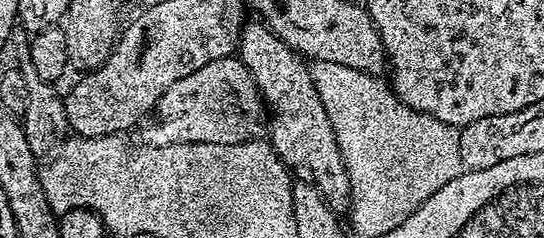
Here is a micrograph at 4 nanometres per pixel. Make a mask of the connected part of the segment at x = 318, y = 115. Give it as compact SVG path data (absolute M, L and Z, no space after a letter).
M261 21L256 22L250 22L241 35L239 58L252 72L265 101L277 109L277 116L271 119L271 146L286 167L302 167L310 171L312 182L316 183L333 208L348 208L351 203L349 168L341 155L337 131L331 123L329 109L321 99L317 79L309 72L310 64L300 51L286 45L272 27Z

